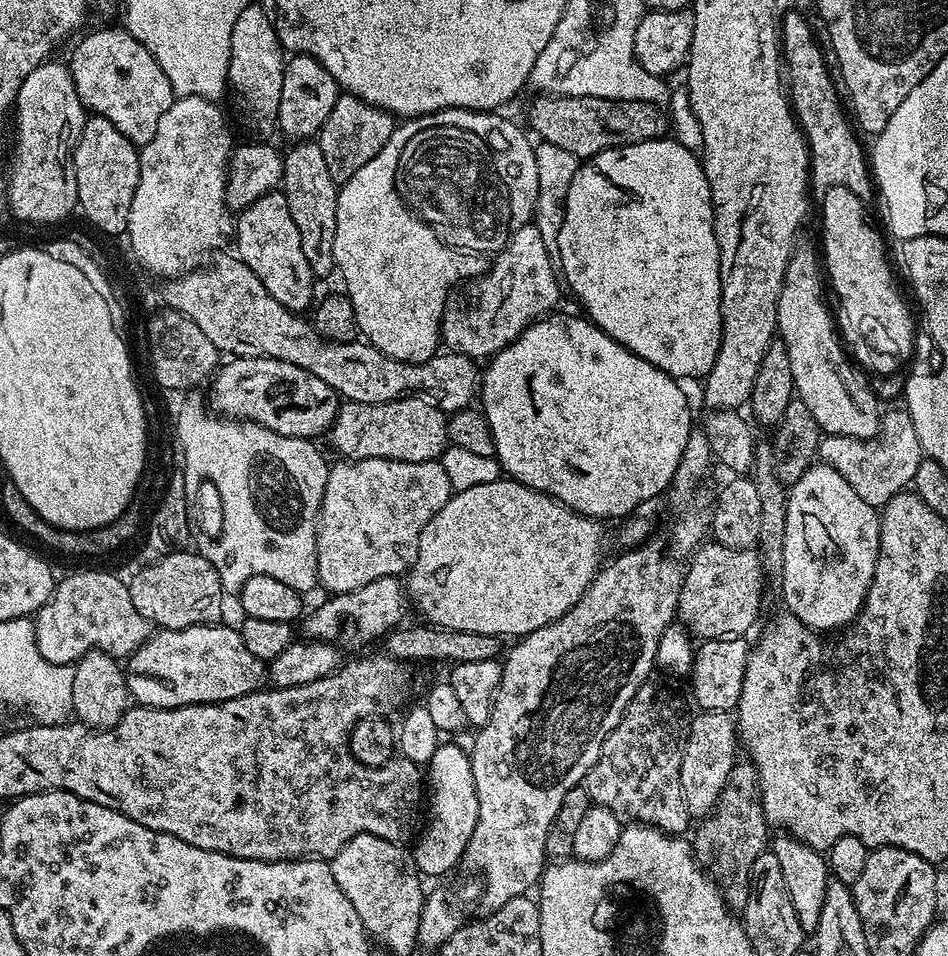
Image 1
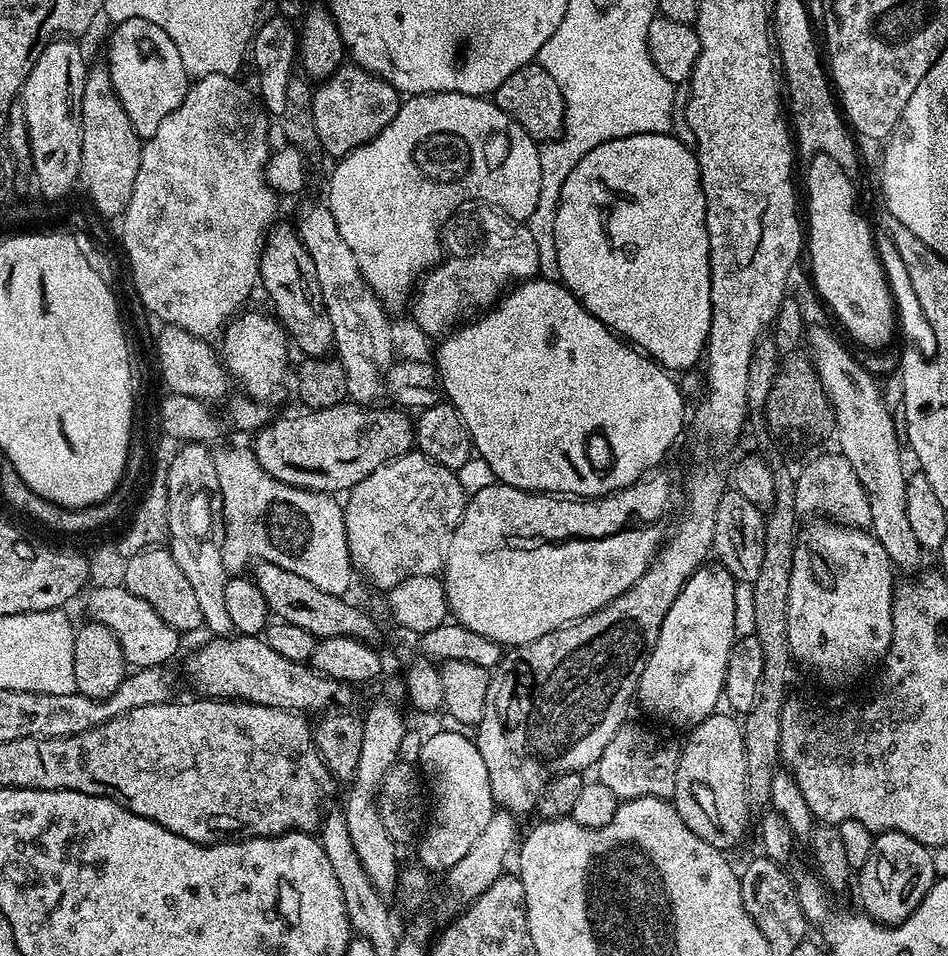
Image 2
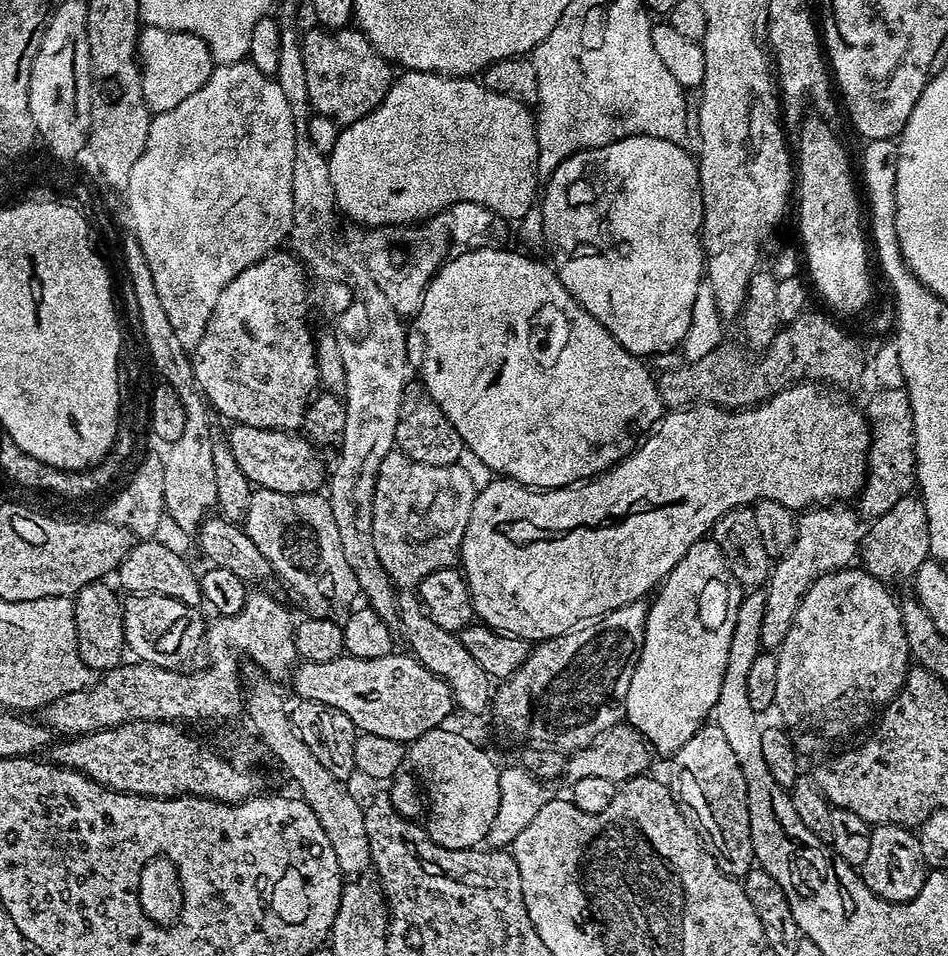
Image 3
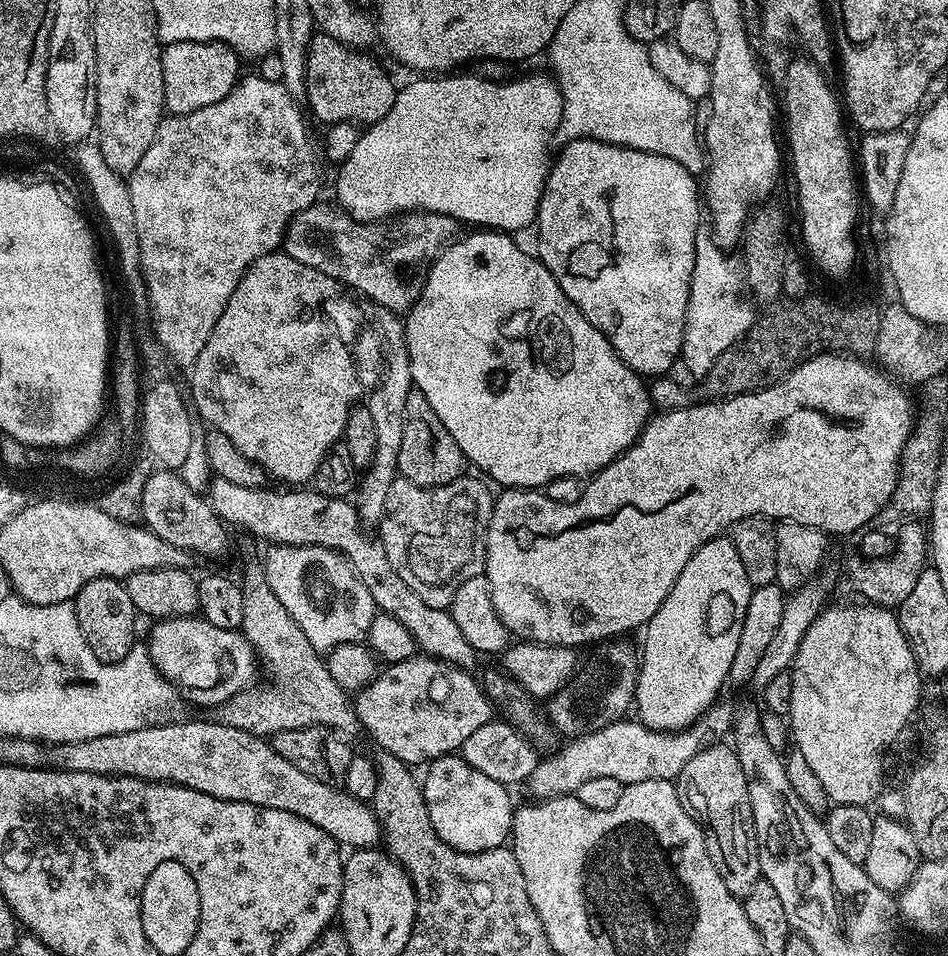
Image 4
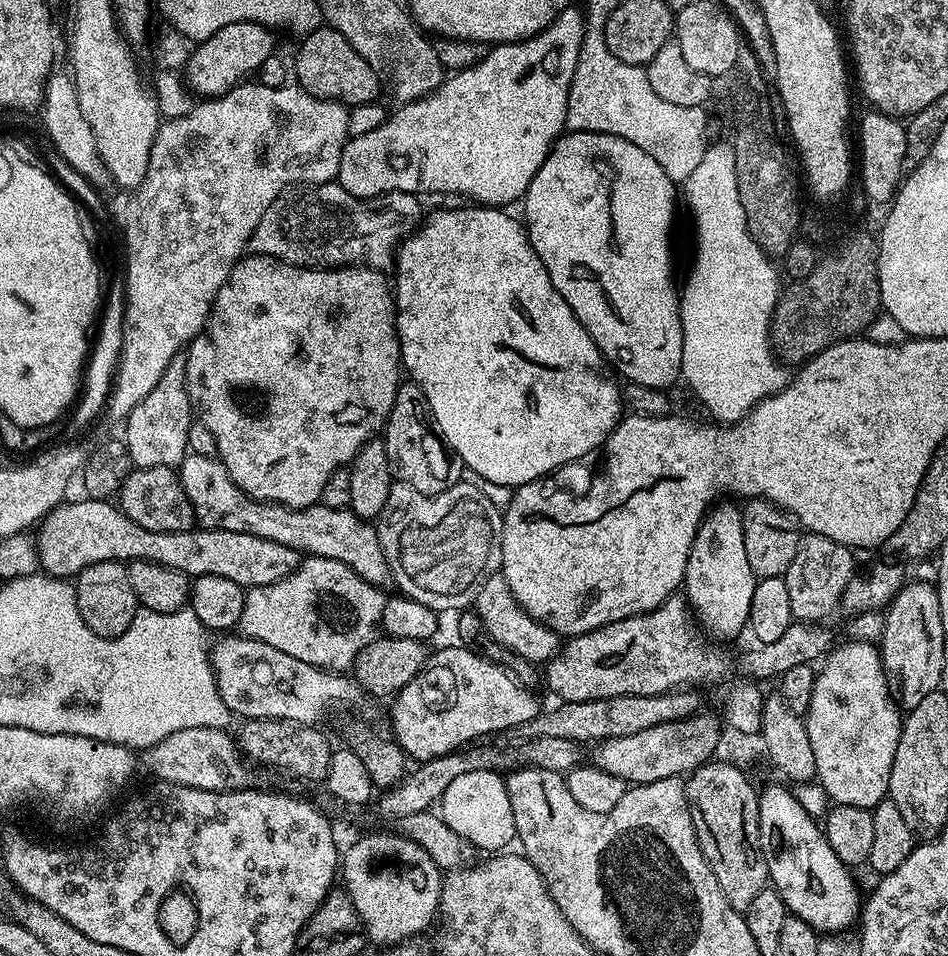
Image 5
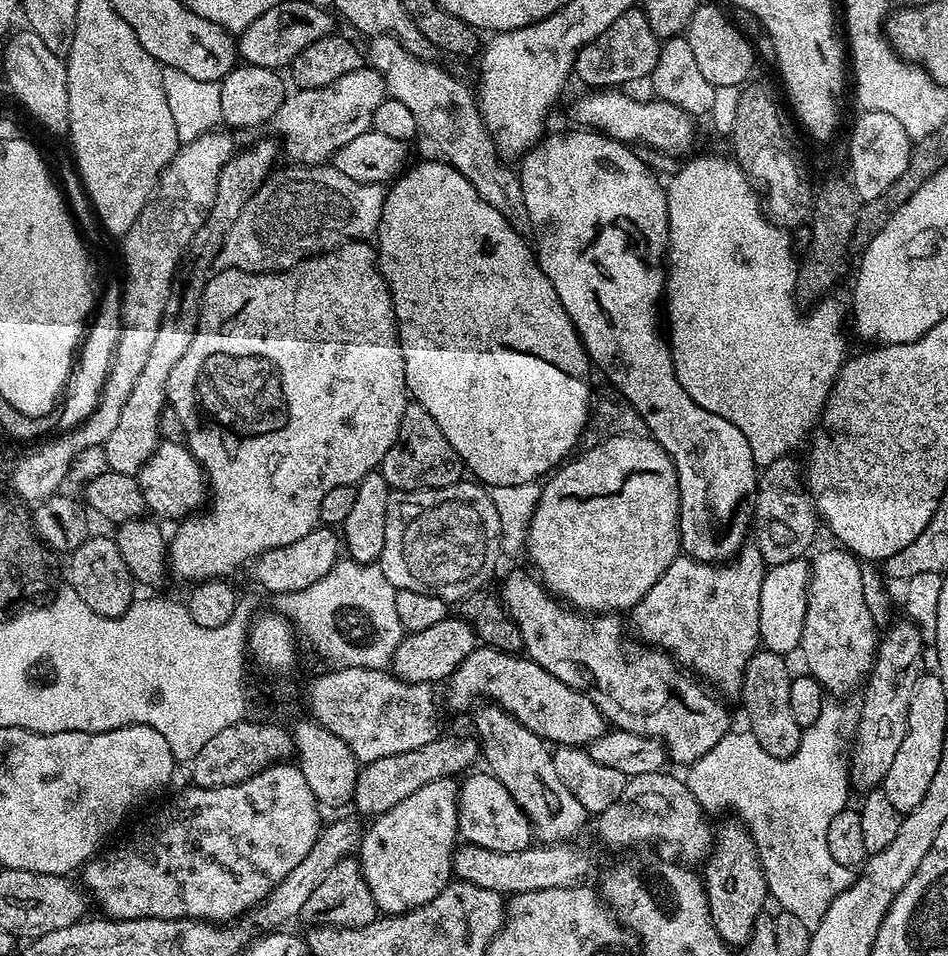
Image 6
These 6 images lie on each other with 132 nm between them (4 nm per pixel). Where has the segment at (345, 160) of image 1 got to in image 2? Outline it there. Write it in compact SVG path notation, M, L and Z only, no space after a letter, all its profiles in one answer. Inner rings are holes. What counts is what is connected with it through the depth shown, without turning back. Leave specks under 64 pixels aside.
M351 62L341 64L325 80L321 80L315 85L312 94L314 130L319 147L325 148L332 158L347 156L348 153L354 151L358 146L370 142L384 130L394 118L394 114L398 114L401 103L401 93L397 92L394 86L390 86L390 82L378 78L374 73L367 72L357 64Z

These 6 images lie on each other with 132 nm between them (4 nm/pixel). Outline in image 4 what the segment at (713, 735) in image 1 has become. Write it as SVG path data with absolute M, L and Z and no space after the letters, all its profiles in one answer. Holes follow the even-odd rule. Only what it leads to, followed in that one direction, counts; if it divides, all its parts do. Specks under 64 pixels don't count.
M717 742L709 744L698 754L694 754L694 758L686 762L686 766L679 774L678 787L688 811L704 830L704 841L706 850L710 854L710 862L714 862L718 874L722 874L722 882L726 882L726 890L730 890L730 894L743 898L750 890L750 886L754 886L754 882L761 879L760 855L756 849L750 790L746 782L746 774L742 774L742 762L738 762L735 747L728 745L727 748L724 742Z

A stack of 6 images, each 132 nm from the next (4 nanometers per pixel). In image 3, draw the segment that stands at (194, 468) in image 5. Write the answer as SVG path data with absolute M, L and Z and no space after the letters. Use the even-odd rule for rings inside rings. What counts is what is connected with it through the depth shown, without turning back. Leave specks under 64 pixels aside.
M401 591L399 597L398 622L400 626L404 626L408 642L412 646L411 653L422 666L426 666L426 670L430 670L435 676L447 682L452 691L455 707L459 711L461 708L462 711L469 712L472 716L487 713L494 695L493 677L488 676L486 670L482 670L482 666L478 666L478 662L470 654L470 650L466 650L466 646L462 646L457 633L442 630L442 626L438 626L428 617L419 595L415 591Z

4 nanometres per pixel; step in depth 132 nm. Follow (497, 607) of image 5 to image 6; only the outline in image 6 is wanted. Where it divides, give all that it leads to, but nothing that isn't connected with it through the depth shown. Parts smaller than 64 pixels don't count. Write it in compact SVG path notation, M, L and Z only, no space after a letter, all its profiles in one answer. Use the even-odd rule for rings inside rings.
M531 571L528 572L510 573L504 580L504 589L498 592L522 634L527 659L542 666L542 670L554 674L558 682L566 682L566 686L585 692L613 729L621 728L630 734L653 736L662 741L671 763L673 760L676 764L691 766L698 758L702 758L702 754L714 750L714 746L722 742L733 724L724 709L725 701L719 695L713 694L699 679L682 670L667 652L641 646L635 639L627 640L619 615L581 614L561 603Z

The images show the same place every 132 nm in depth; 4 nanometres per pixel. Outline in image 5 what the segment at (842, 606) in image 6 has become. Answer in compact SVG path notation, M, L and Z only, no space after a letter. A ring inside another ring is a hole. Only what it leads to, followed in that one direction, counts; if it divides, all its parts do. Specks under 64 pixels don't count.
M807 533L801 537L794 562L783 574L793 621L815 625L816 620L826 619L835 608L837 610L841 607L841 596L856 574L853 556L851 549L824 535Z

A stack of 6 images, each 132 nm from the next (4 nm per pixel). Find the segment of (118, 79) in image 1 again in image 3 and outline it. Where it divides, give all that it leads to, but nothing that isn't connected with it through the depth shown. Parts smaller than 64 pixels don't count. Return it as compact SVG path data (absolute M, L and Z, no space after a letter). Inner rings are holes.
M141 27L136 40L136 54L140 66L140 85L144 101L153 113L174 110L182 98L190 98L208 81L214 61L207 44L188 32L171 32L165 28Z

